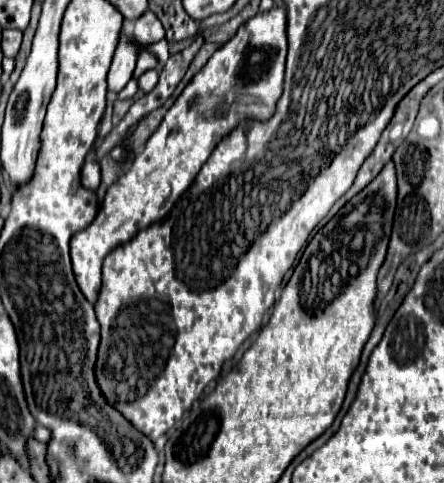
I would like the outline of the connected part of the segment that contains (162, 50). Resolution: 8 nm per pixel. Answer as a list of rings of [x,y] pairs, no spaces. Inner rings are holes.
[[[162,39],[162,41],[154,43],[154,45],[150,45],[148,49],[150,49],[156,57],[158,57],[160,65],[162,65],[162,63],[166,63],[166,59],[170,57],[170,51],[168,51],[168,41],[166,41],[166,39]]]

